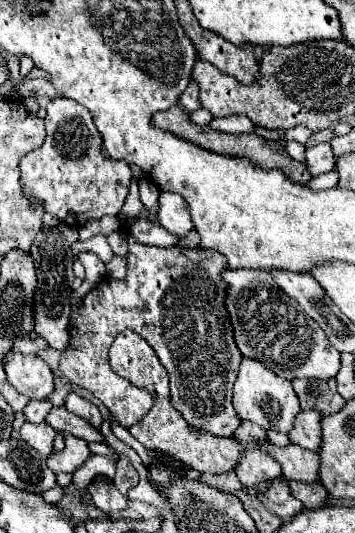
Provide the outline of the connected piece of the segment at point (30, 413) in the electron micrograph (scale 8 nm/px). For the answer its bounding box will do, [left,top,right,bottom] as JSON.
[23,399,53,423]

